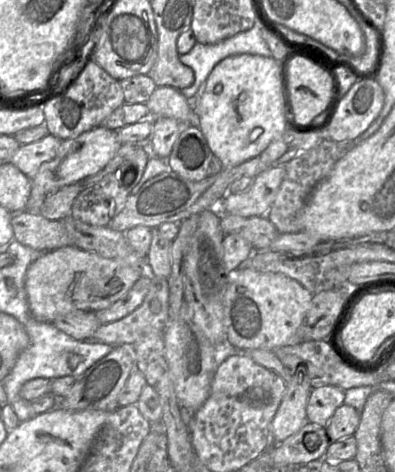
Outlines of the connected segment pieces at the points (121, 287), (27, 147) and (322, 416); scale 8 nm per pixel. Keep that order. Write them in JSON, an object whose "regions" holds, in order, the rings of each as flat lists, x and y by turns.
{"regions":[[[75,245,47,251,32,262,26,272,29,310,35,319,50,323,76,310,97,312,121,299,146,272,147,268,133,268]],[[48,133,37,142,20,145,9,162,31,179,37,174,44,162,55,157,60,144,59,138]],[[331,385,313,388,306,407,307,421,325,428,335,410,344,403,344,392]]]}

